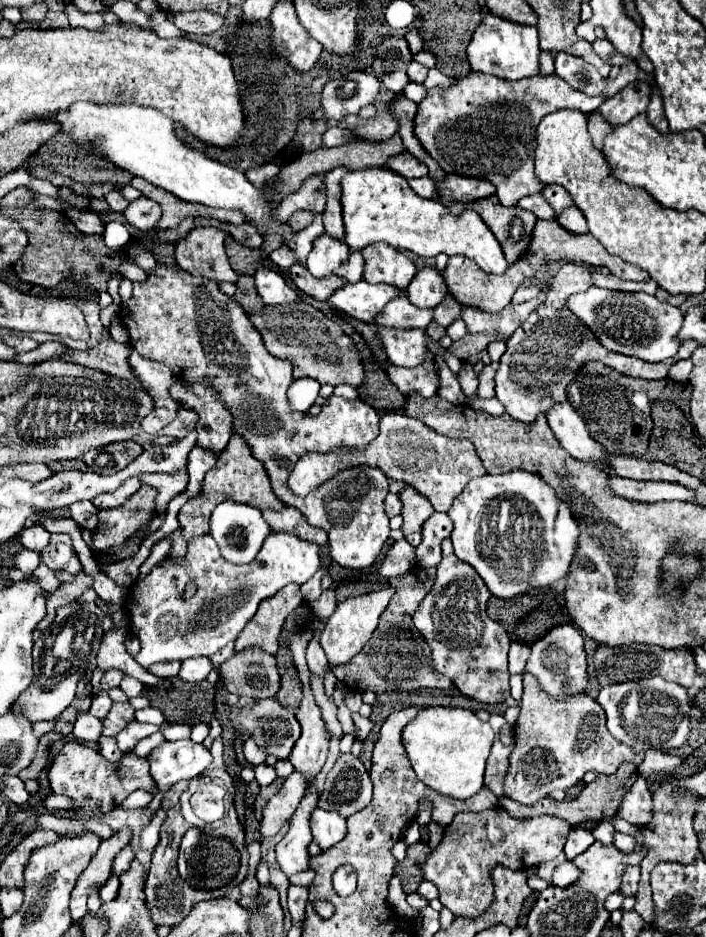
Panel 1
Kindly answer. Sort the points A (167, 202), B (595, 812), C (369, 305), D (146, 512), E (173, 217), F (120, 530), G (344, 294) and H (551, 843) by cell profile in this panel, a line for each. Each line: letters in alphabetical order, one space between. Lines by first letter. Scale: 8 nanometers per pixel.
A E
B
C G
D F
H

